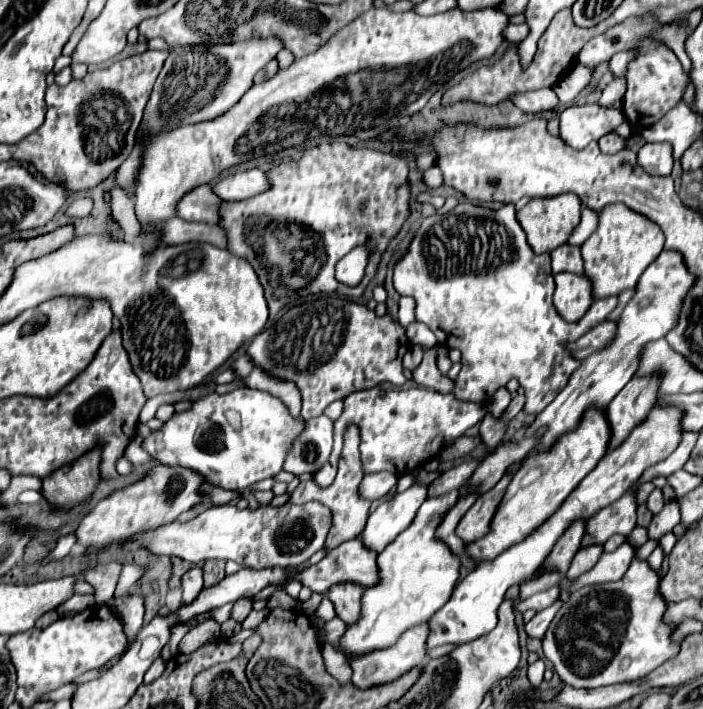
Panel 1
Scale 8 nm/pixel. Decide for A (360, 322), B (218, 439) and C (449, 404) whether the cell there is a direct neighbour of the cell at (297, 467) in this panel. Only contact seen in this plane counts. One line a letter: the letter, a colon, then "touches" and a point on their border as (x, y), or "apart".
A: touches (313, 417)
B: touches (291, 445)
C: touches (331, 449)

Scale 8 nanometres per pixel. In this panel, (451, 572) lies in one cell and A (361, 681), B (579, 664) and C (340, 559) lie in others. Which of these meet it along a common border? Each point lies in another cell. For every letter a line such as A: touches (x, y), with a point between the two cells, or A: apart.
A: touches (393, 643)
B: apart
C: touches (377, 574)

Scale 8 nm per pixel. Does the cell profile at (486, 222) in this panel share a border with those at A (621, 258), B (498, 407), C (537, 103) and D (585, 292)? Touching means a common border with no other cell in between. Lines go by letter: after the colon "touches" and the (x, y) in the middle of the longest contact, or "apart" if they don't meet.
A: touches (606, 296)
B: touches (494, 392)
C: apart
D: touches (559, 313)

